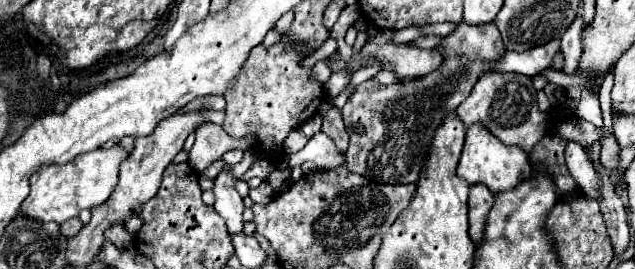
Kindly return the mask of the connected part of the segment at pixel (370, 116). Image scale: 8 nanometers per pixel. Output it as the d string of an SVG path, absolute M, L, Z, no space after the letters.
M461 23L437 47L443 51L443 63L433 73L413 81L399 81L397 85L365 81L349 97L343 107L345 127L351 135L345 153L349 171L375 183L417 183L427 161L431 139L435 137L435 127L459 107L481 75L493 71L505 51L495 23L477 27Z

